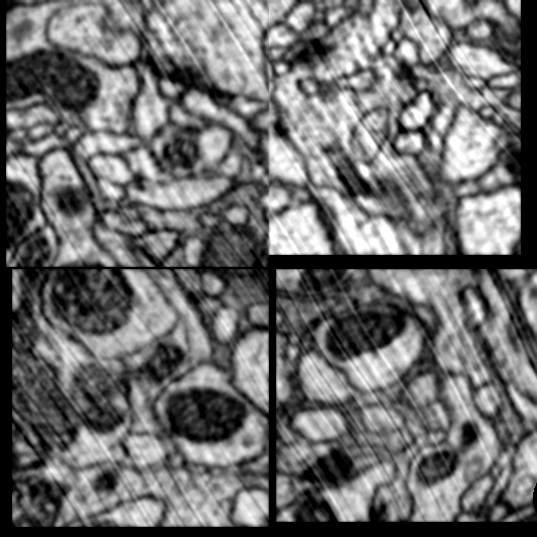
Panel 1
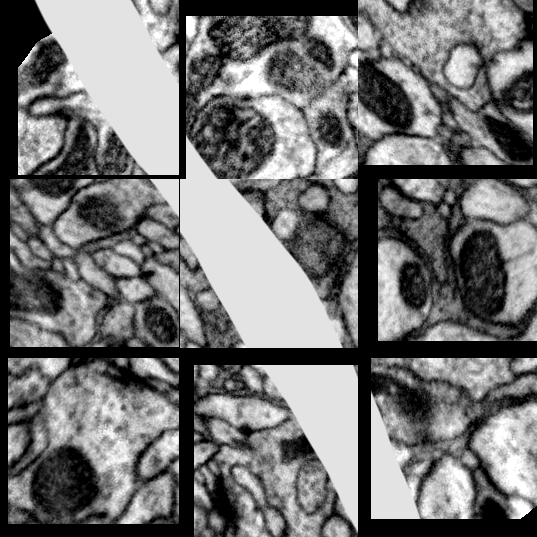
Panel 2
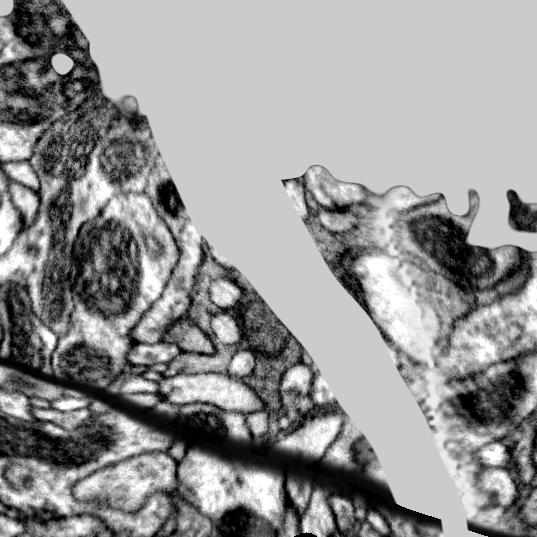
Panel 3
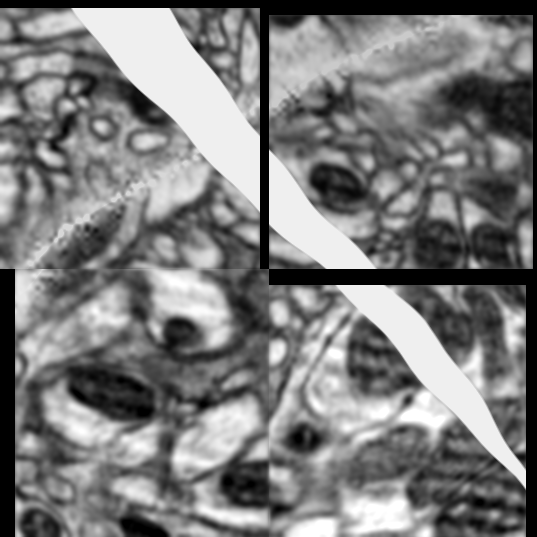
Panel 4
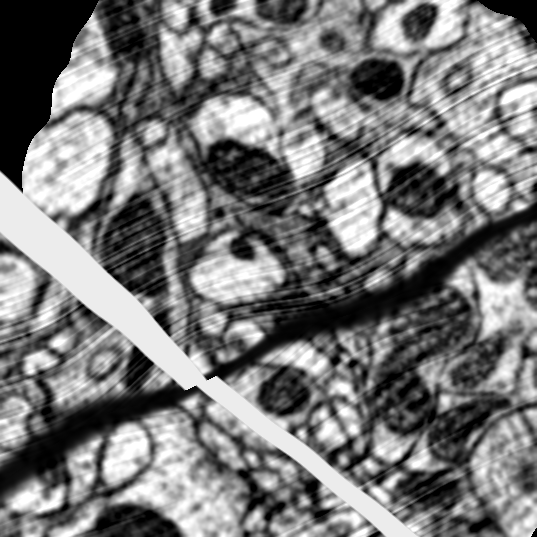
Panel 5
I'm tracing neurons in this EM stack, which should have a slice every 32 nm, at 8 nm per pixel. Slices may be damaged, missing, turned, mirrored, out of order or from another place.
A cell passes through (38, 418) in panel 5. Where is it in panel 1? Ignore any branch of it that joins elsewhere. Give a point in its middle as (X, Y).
(407, 55)

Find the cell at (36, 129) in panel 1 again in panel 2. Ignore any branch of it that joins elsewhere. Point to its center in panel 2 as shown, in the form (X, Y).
(39, 249)

